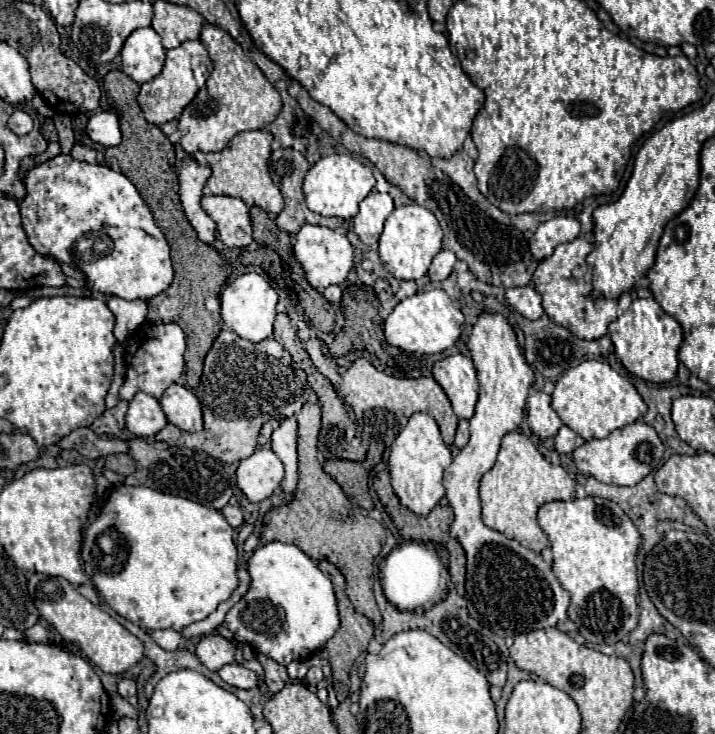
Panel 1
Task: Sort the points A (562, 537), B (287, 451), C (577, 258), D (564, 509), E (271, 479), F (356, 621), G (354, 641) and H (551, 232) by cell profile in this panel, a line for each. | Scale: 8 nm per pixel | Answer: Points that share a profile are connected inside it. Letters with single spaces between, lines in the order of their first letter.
A D
B
C
E
F G
H

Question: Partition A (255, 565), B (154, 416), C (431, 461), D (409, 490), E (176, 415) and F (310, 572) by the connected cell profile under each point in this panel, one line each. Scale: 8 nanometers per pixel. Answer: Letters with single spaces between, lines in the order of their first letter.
A F
B
C D
E

